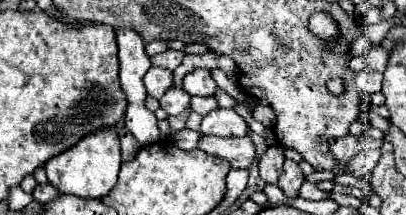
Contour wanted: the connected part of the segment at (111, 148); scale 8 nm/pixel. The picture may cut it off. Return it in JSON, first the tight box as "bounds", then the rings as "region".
{"bounds":[44,127,120,199],"region":[[[110,127],[110,131],[98,131],[98,135],[90,135],[76,143],[70,151],[64,151],[64,155],[46,161],[44,169],[48,175],[48,183],[54,185],[60,193],[70,193],[82,199],[102,199],[116,185],[120,165],[120,139],[116,129]]]}

